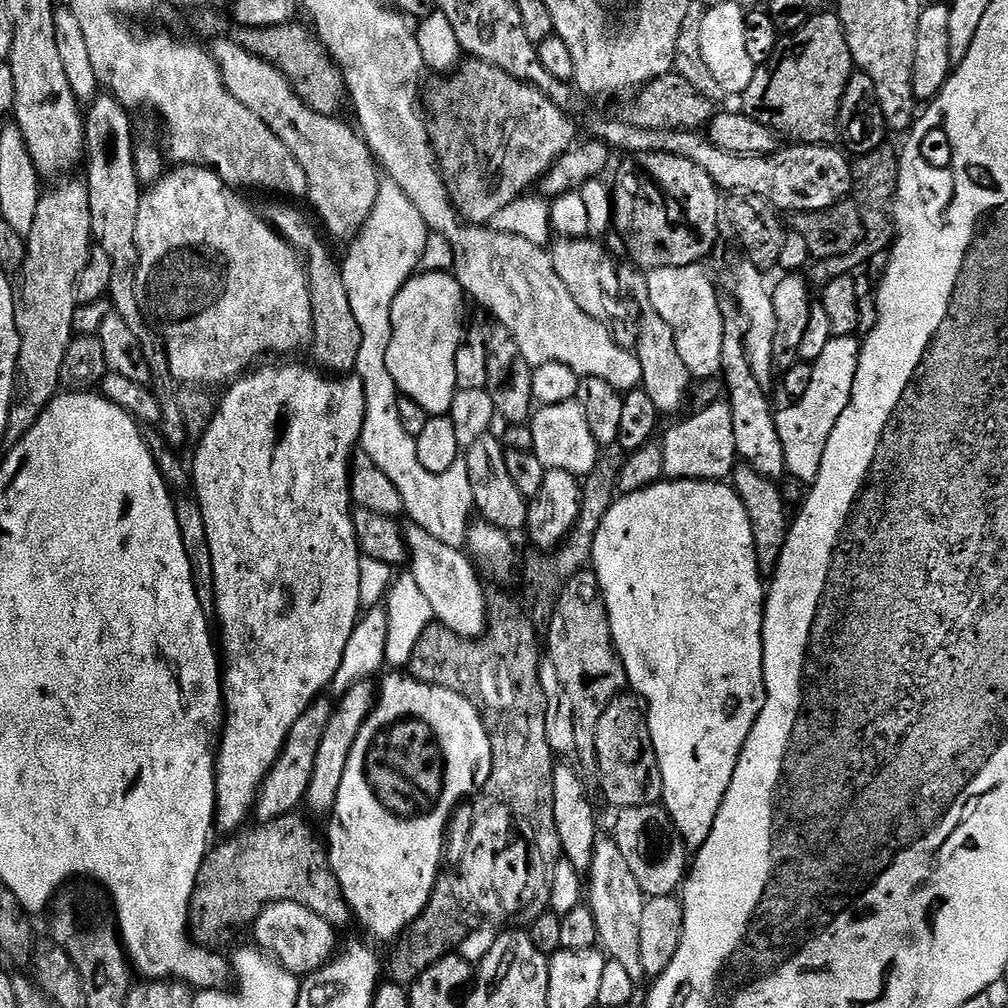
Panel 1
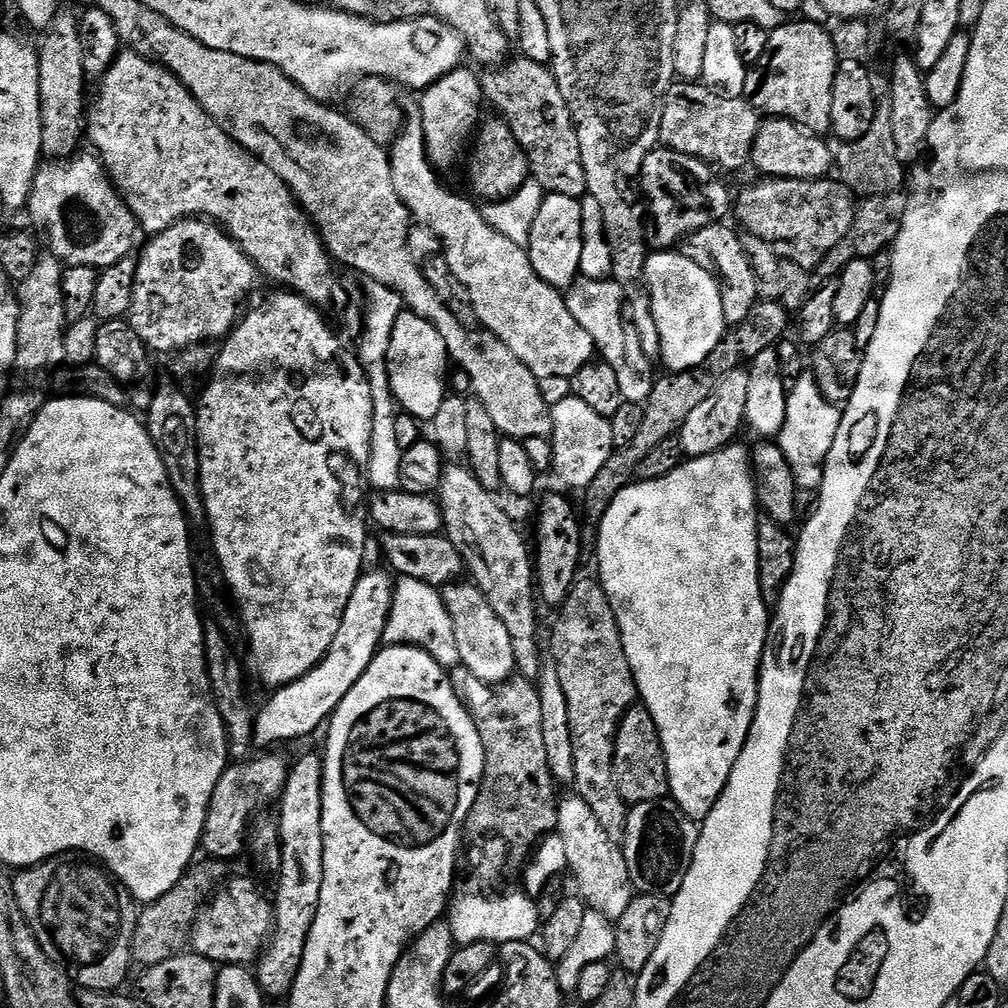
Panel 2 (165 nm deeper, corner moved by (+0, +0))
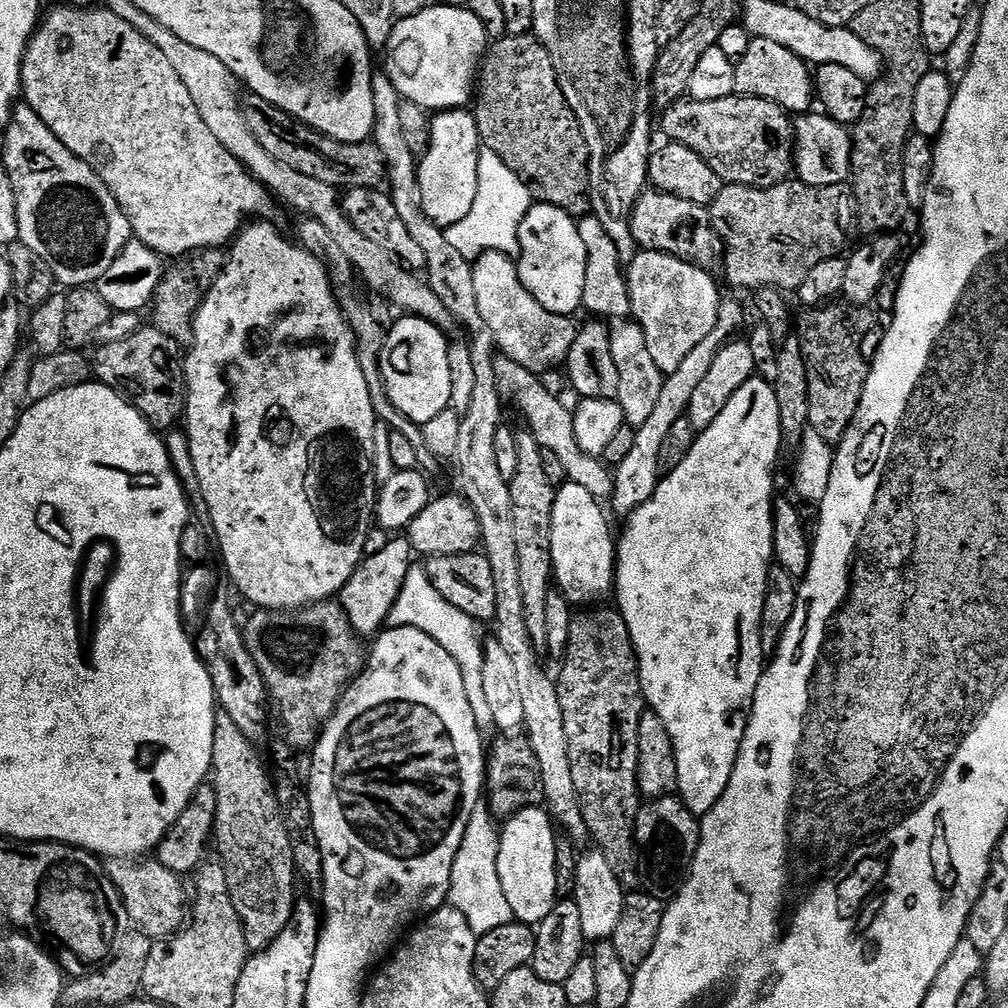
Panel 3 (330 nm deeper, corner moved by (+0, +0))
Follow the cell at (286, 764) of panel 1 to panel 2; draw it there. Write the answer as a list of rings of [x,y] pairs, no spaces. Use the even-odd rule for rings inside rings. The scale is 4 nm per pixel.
[[[260,754],[256,756],[257,760],[244,762],[249,764],[229,763],[222,778],[218,778],[218,786],[214,786],[214,794],[210,798],[202,841],[203,851],[208,851],[205,853],[211,859],[231,862],[243,848],[245,851],[246,841],[250,836],[248,823],[251,822],[252,815],[259,808],[264,808],[267,804],[275,805],[279,801],[288,782],[290,764],[280,756],[270,755],[272,754]]]

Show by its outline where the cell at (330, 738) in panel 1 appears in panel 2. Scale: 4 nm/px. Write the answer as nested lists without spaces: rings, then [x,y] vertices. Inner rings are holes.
[[[319,755],[304,756],[297,764],[293,763],[288,775],[288,782],[278,801],[280,808],[280,881],[276,884],[274,895],[274,931],[255,965],[256,980],[264,991],[265,997],[287,997],[292,991],[292,984],[300,969],[300,963],[306,950],[306,942],[310,934],[310,926],[318,914],[318,902],[322,898],[322,878],[324,877],[324,835],[322,834],[322,778],[324,777],[324,761]]]

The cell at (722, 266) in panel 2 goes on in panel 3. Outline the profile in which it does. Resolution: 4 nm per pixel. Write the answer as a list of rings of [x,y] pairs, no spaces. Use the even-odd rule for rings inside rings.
[[[645,190],[640,195],[630,223],[633,224],[632,230],[636,234],[637,242],[641,244],[641,249],[669,252],[682,260],[691,260],[705,270],[716,270],[725,259],[726,245],[721,229],[714,223],[713,213],[711,216],[708,211],[705,205],[687,200],[685,196],[663,190]]]

